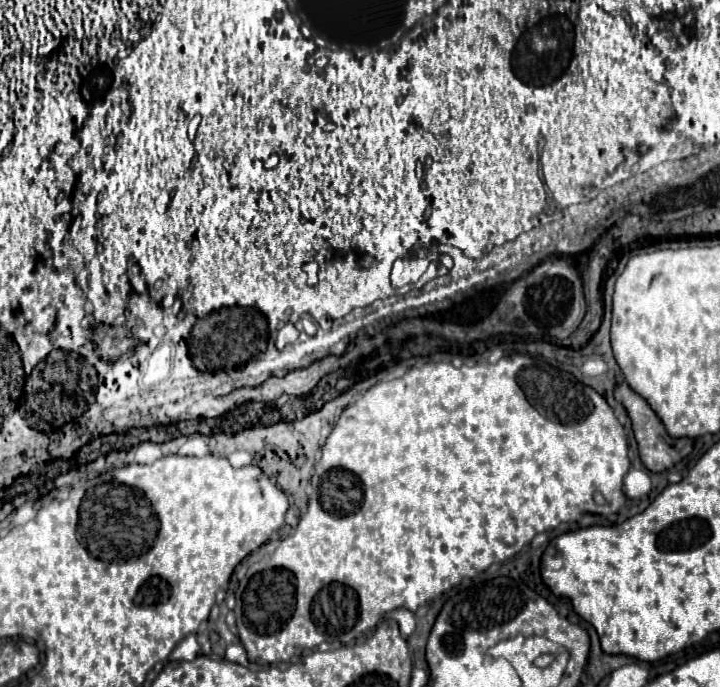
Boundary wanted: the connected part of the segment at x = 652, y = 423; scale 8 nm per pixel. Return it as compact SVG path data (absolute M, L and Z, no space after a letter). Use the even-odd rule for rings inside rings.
M625 381L617 383L615 387L615 399L627 409L629 417L631 417L631 423L633 423L633 431L635 431L635 439L637 439L637 447L639 447L639 457L641 457L641 463L653 471L653 473L661 473L661 471L667 471L671 469L675 463L679 463L685 455L691 453L693 449L693 441L687 439L687 437L681 437L681 439L673 439L669 437L669 433L665 431L661 419L655 415L655 411L647 405L647 401L643 397L639 397Z

